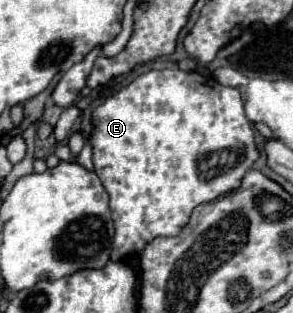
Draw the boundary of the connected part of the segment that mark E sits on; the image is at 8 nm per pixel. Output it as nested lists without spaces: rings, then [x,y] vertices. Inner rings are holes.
[[[165,68],[165,70],[149,70],[141,76],[137,76],[131,84],[127,84],[125,88],[117,90],[115,94],[107,96],[107,100],[97,106],[91,114],[91,120],[93,120],[93,132],[89,136],[89,142],[93,146],[93,164],[95,164],[95,174],[101,178],[101,184],[105,186],[107,194],[109,194],[109,208],[111,208],[111,214],[113,214],[113,222],[115,222],[115,238],[113,238],[113,250],[111,250],[111,260],[113,262],[119,262],[123,260],[127,254],[139,254],[153,238],[157,236],[177,236],[181,232],[181,228],[189,222],[189,214],[193,212],[195,206],[203,204],[203,202],[211,202],[215,200],[217,196],[229,192],[229,190],[235,190],[239,184],[241,184],[241,178],[245,176],[245,172],[253,166],[253,162],[259,158],[259,152],[255,148],[255,134],[253,134],[253,128],[251,128],[251,122],[245,118],[245,110],[243,110],[243,98],[239,94],[237,88],[231,88],[231,86],[221,86],[215,82],[215,88],[207,84],[207,80],[197,74],[197,72],[183,72],[179,68]],[[221,150],[229,150],[233,156],[231,156],[231,166],[223,166],[213,178],[205,180],[201,178],[201,172],[199,172],[199,160],[205,158],[207,154],[211,152],[221,152]]]

